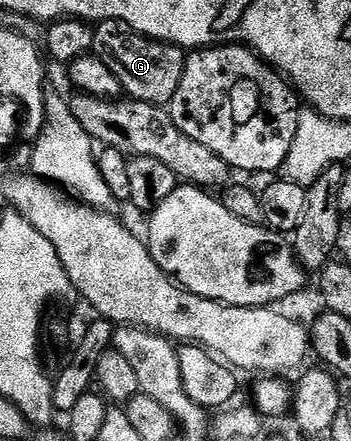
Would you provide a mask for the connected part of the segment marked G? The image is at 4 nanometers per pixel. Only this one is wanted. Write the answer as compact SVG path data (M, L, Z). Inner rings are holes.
M101 21L95 26L95 31L92 53L114 71L121 90L131 100L145 101L157 107L172 104L174 91L178 91L178 83L182 83L185 50L179 45L168 45L142 35L125 21Z

